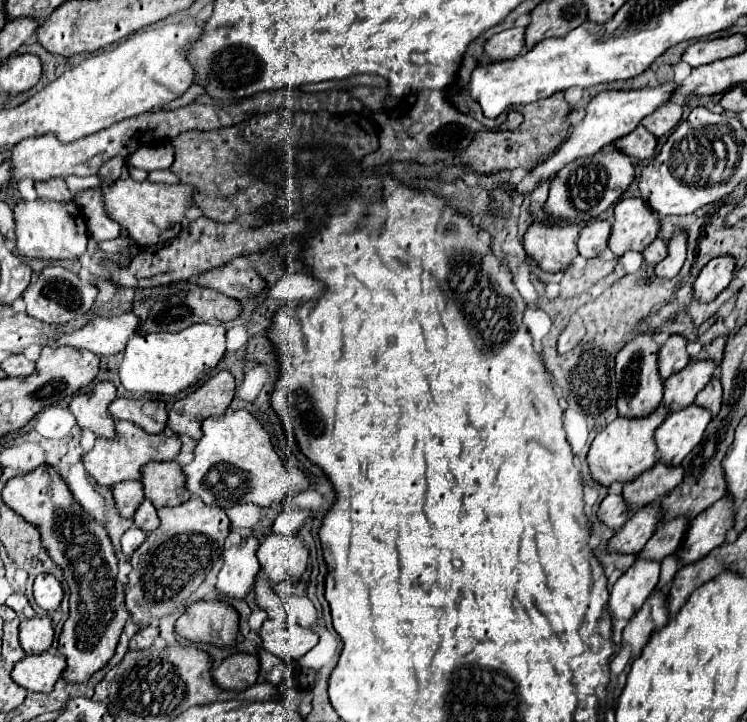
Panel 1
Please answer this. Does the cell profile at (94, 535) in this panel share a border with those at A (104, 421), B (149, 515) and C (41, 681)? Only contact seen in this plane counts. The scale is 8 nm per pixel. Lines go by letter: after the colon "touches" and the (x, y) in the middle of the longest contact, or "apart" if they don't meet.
A: apart
B: apart
C: touches (65, 664)

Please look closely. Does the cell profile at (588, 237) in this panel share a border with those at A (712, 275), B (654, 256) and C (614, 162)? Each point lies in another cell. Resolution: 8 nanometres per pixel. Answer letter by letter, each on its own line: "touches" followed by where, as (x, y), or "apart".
A: apart
B: apart
C: touches (589, 221)

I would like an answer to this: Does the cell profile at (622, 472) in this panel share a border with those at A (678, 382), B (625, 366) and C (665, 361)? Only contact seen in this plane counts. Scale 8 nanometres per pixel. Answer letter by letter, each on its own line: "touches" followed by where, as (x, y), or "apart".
A: touches (667, 406)
B: touches (640, 416)
C: apart

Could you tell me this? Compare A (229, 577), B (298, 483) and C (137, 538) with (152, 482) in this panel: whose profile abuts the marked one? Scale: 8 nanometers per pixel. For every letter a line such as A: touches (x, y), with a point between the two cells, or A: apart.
A: apart
B: touches (184, 483)
C: apart

